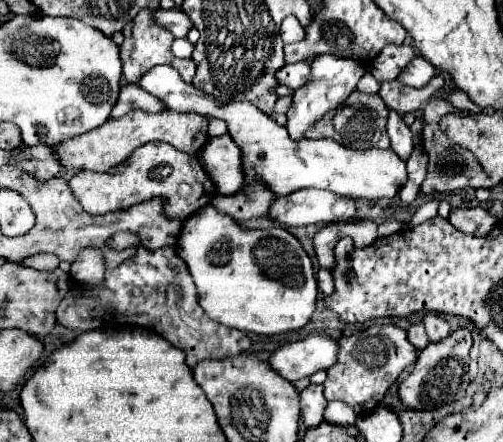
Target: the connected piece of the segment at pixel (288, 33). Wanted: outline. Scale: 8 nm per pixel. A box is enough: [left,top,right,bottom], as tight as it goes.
[280,16,305,43]

